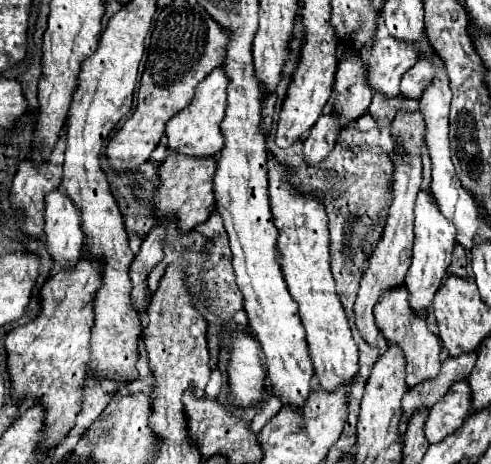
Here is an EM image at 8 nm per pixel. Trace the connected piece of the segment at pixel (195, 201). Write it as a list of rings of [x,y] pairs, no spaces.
[[[170,151],[158,173],[162,183],[154,195],[156,209],[160,215],[176,213],[182,233],[194,229],[198,223],[206,221],[212,215],[212,211],[216,209],[216,195],[212,185],[212,177],[216,173],[216,157],[190,157]]]

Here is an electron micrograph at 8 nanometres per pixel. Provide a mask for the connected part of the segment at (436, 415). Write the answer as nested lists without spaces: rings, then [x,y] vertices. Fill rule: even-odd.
[[[466,379],[456,381],[448,393],[430,409],[430,415],[426,419],[426,439],[430,443],[438,443],[450,431],[456,431],[462,425],[462,419],[470,415],[472,407],[472,395],[470,395],[470,385]]]

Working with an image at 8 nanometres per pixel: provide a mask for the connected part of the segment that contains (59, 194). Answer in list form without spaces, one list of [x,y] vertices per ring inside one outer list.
[[[52,189],[46,195],[46,245],[58,267],[66,267],[78,261],[84,233],[82,215],[64,189]]]

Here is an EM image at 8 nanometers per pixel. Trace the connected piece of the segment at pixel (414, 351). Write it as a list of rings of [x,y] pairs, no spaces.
[[[396,285],[384,291],[378,305],[374,307],[374,315],[376,315],[376,325],[382,331],[382,335],[388,339],[388,343],[396,343],[402,347],[406,357],[406,383],[408,387],[414,387],[426,379],[436,377],[436,373],[440,371],[440,359],[438,359],[440,339],[432,331],[432,325],[426,313],[414,315],[414,311],[410,311],[412,307],[408,299],[410,299],[410,293],[406,285]]]

